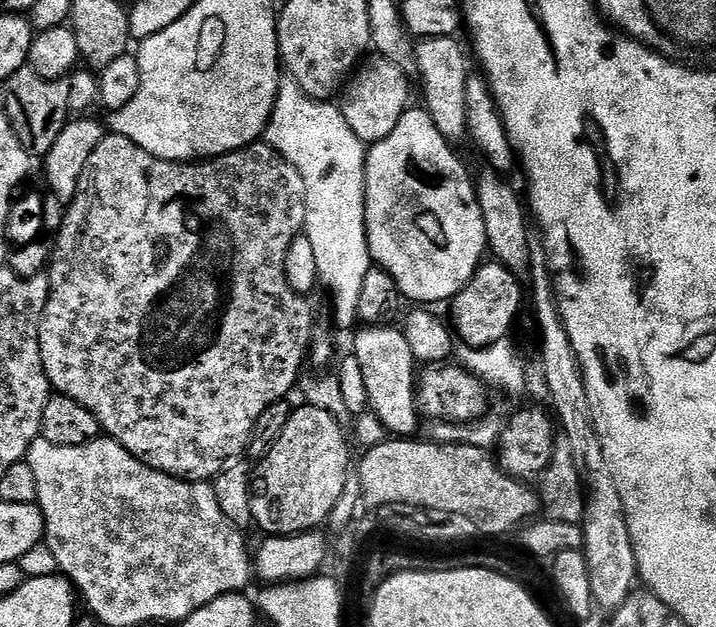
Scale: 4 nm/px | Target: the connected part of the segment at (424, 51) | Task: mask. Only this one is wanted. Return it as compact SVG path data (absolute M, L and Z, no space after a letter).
M452 36L428 37L419 39L413 47L413 63L418 72L424 106L431 120L445 140L456 140L467 137L466 122L466 81L469 78L464 54Z

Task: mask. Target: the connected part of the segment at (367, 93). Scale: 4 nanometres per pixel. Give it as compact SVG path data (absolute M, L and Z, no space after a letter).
M379 54L369 55L355 71L349 81L345 104L342 104L344 117L349 126L358 134L360 140L366 144L373 144L397 126L397 122L404 116L410 101L410 90L405 69Z

